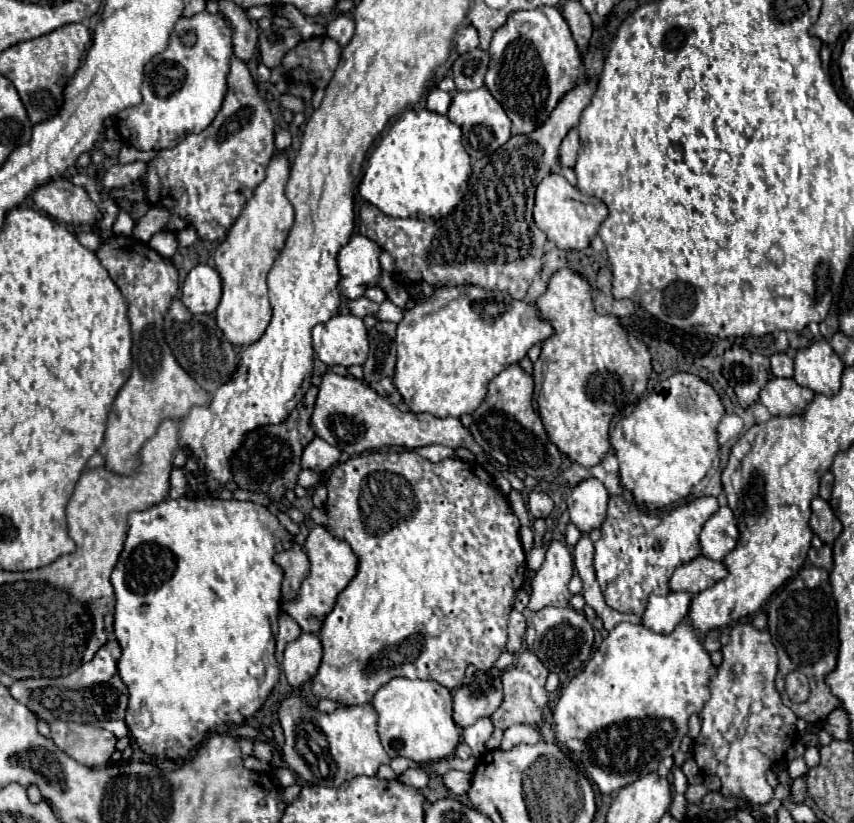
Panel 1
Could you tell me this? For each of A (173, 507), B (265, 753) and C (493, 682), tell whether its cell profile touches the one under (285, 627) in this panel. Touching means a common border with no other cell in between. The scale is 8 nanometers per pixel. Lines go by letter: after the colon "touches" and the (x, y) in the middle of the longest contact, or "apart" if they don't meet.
A: touches (275, 646)
B: apart
C: apart

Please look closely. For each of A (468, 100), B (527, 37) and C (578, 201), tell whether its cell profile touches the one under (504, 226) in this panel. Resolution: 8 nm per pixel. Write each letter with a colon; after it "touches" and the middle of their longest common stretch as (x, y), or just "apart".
A: touches (494, 151)
B: touches (559, 101)
C: touches (534, 203)

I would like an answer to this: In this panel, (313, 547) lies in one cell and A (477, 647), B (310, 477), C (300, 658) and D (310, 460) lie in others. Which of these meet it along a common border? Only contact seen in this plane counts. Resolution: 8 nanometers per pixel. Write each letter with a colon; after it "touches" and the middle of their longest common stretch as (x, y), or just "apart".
A: touches (351, 578)
B: apart
C: touches (310, 632)
D: apart

